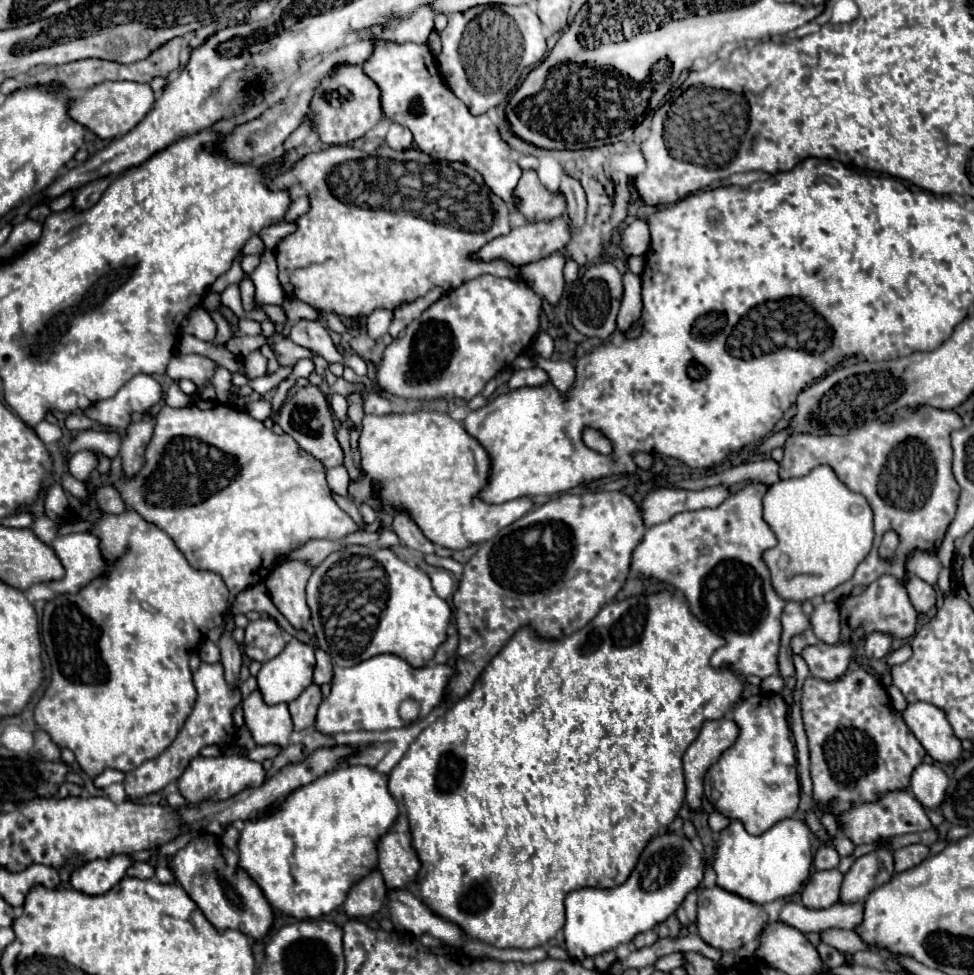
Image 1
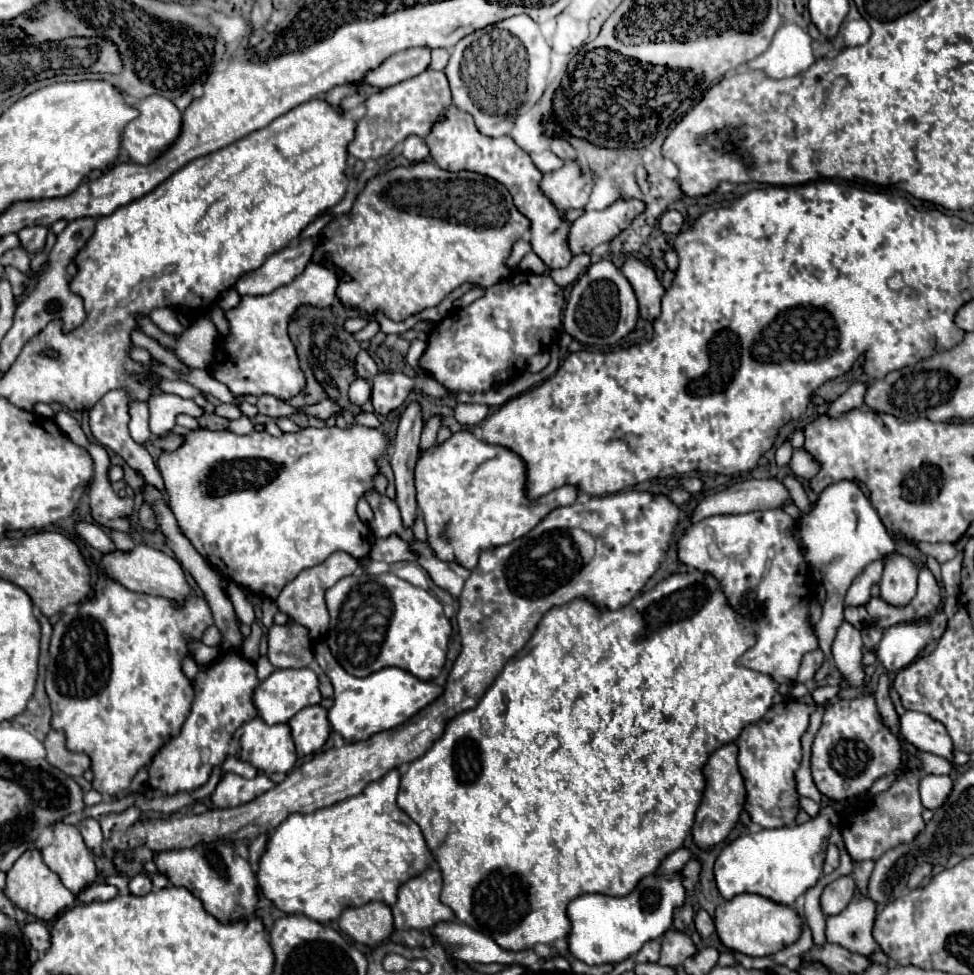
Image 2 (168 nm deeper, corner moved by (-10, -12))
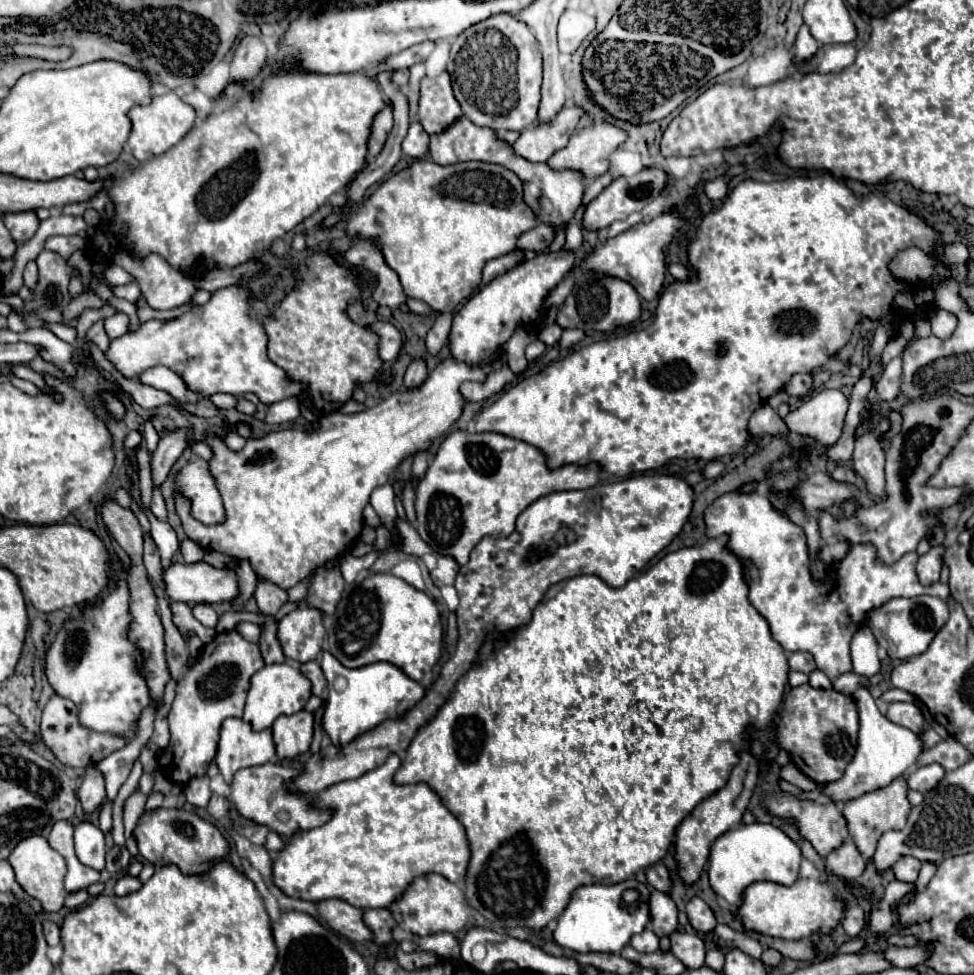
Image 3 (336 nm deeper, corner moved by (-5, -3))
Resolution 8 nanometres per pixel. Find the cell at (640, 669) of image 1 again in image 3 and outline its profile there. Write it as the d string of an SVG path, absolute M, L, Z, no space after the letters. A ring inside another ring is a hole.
M725 537L707 539L703 545L669 553L645 573L617 589L609 587L595 575L579 575L553 585L533 611L533 619L517 629L505 647L493 651L491 643L483 645L477 667L457 681L445 707L441 707L437 717L421 727L411 741L407 757L395 773L395 783L427 783L445 807L461 821L471 849L465 873L465 899L467 905L479 911L495 931L505 933L513 927L541 929L561 915L569 895L577 887L587 883L615 885L635 875L639 869L647 869L661 861L667 855L681 821L701 799L713 795L727 783L731 767L739 761L737 751L749 747L743 739L745 727L755 723L755 727L763 729L773 723L773 715L779 709L787 685L787 655L781 645L773 641L767 621L749 603L741 563L725 549L725 541ZM749 703L757 705L755 715L747 711Z

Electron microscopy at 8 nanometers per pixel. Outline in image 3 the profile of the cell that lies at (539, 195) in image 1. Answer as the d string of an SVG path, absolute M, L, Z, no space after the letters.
M593 123L579 135L573 135L565 149L557 151L547 165L553 171L577 171L583 179L595 179L607 171L607 157L627 139L627 135L609 125Z

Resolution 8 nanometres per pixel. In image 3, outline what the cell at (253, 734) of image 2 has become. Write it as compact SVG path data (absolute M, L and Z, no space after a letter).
M225 719L221 725L221 739L217 749L217 767L227 783L235 771L243 767L265 765L275 757L275 741L271 727L255 731L243 719Z

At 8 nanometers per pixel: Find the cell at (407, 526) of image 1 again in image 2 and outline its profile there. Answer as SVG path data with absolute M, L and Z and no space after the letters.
M410 402L400 416L394 448L390 452L390 464L396 478L396 504L402 512L404 526L412 526L416 518L414 466L418 460L418 444L422 428L424 428L422 406L418 402Z

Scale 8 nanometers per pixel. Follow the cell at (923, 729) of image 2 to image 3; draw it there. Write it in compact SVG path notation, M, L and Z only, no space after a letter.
M889 703L887 719L901 727L911 729L913 733L921 733L923 729L923 713L913 703Z

